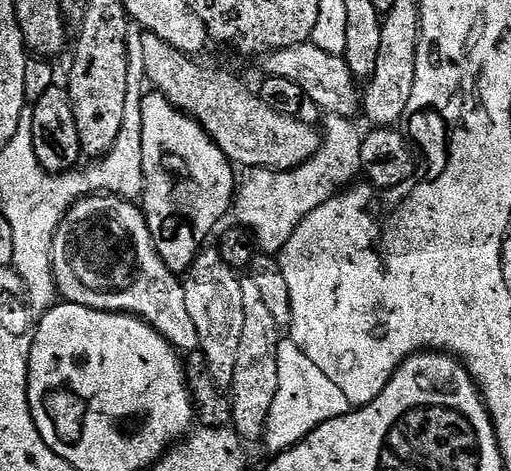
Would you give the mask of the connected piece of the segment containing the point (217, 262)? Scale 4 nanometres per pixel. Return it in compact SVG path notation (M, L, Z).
M203 249L194 258L190 270L185 272L184 286L188 313L198 334L198 350L206 358L208 369L219 387L229 388L236 373L236 356L240 353L240 332L244 330L244 297L239 272L221 259L218 249Z

